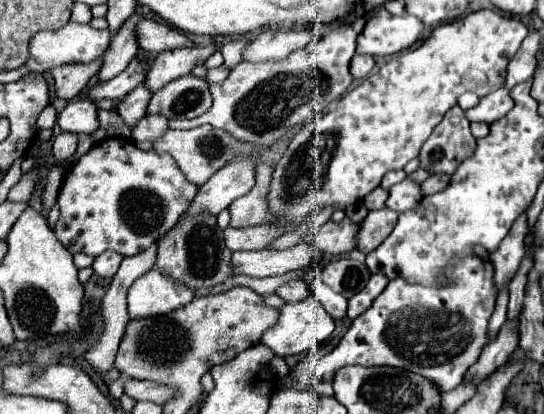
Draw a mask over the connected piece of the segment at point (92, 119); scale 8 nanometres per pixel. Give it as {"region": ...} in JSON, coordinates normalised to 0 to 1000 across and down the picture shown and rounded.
{"region":[[[158,237],[129,242],[125,256],[107,275],[103,300],[118,319],[169,324],[184,304],[180,300],[180,275],[176,275],[176,251],[165,246],[165,242],[158,242]]]}

